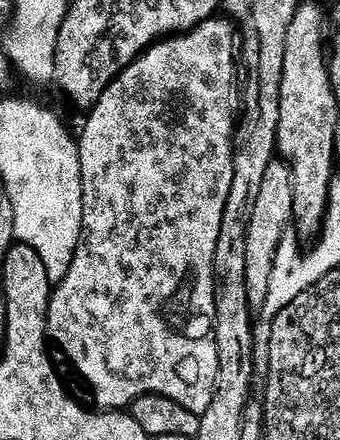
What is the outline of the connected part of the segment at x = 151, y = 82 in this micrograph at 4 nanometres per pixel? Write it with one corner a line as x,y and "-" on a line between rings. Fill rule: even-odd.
213,17
207,19
205,23
199,23
193,31
186,31
179,35
162,39
158,43
153,43
147,51
142,52
129,67
124,68
119,75
115,76
115,78
95,96
94,102
91,104
91,106
93,105
92,112
89,113
88,120
85,121
84,128
80,131
80,151
78,147
78,203
79,206
81,203
84,208
82,208
81,211
79,208
78,211
78,238
75,240
72,257
68,261
68,268
59,282
57,282
61,283
53,289
52,296
46,300
48,309
47,338
50,340
51,346
56,346
57,349
64,354
65,361
80,374
80,379
88,386
88,391
92,394
93,401
101,403
99,406
103,408
105,412
115,412
117,409
127,408
130,401
136,400
142,395
160,395
162,398
169,399
176,403
177,408
184,410
185,407
188,411
196,411
195,413
207,411
208,406
214,401
214,388
218,383
218,380
216,380
218,348
215,342
210,338
214,331
214,323
213,320
208,320
208,315
204,312
204,303
200,300
200,294
204,291
204,283
206,287
206,284
213,276
212,250
216,248
216,238
220,236
220,222
225,213
225,203
228,200
229,189
232,184
232,132
234,130
234,115
232,119
232,78
238,75
238,67
232,64
232,31
234,35
234,27
227,18
224,18
225,20
220,18
221,17

